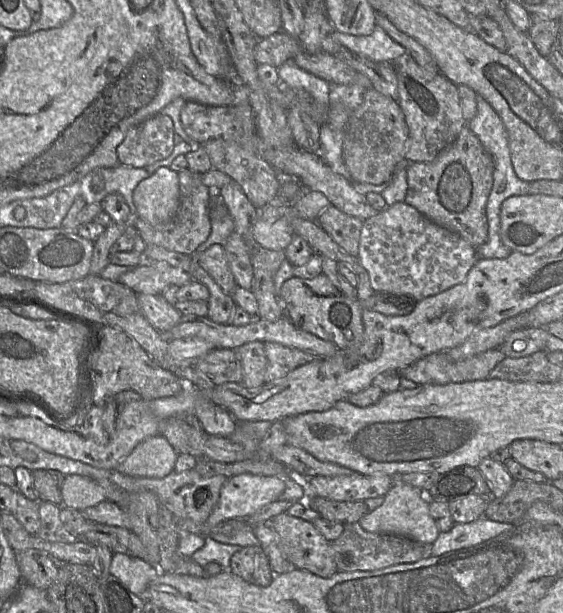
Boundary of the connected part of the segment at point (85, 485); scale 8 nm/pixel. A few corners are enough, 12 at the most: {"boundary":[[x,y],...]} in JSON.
{"boundary":[[67,475],[63,505],[82,511],[106,500],[94,480]]}

